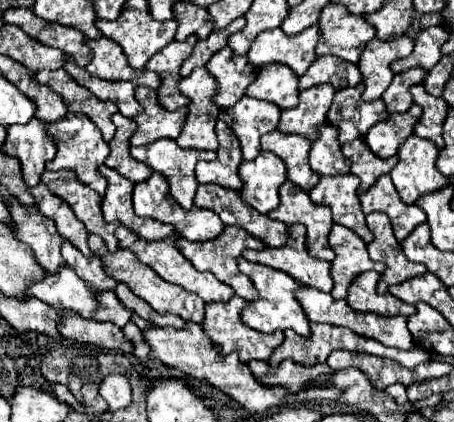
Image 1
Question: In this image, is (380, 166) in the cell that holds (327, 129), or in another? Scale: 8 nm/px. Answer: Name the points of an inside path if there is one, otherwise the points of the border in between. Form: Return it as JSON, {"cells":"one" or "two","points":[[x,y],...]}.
{"cells":"two","points":[[342,144],[341,151],[343,152],[343,155],[346,155],[350,158],[350,172]]}

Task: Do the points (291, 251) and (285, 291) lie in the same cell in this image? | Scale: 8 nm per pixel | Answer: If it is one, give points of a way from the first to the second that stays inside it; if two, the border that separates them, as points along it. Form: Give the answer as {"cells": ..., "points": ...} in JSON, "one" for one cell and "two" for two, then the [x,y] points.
{"cells":"two","points":[[242,258],[288,273],[306,286]]}

